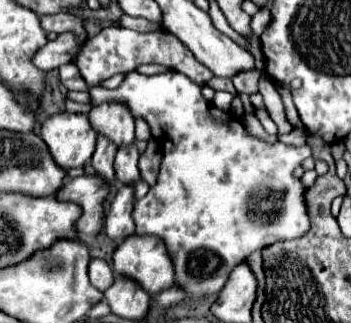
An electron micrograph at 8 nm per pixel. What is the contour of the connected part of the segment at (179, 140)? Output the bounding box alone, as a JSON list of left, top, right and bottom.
[90,72,315,300]

